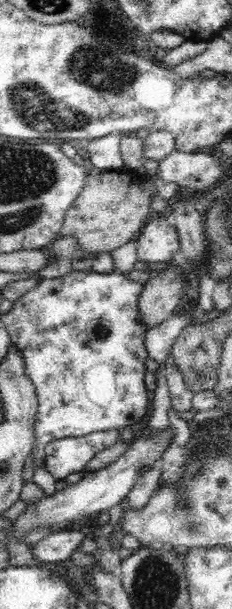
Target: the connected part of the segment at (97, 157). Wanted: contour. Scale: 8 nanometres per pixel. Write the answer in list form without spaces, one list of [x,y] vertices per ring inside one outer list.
[[[110,133],[98,139],[71,140],[70,143],[87,158],[87,166],[98,171],[120,170],[123,164],[119,148],[121,135]]]

